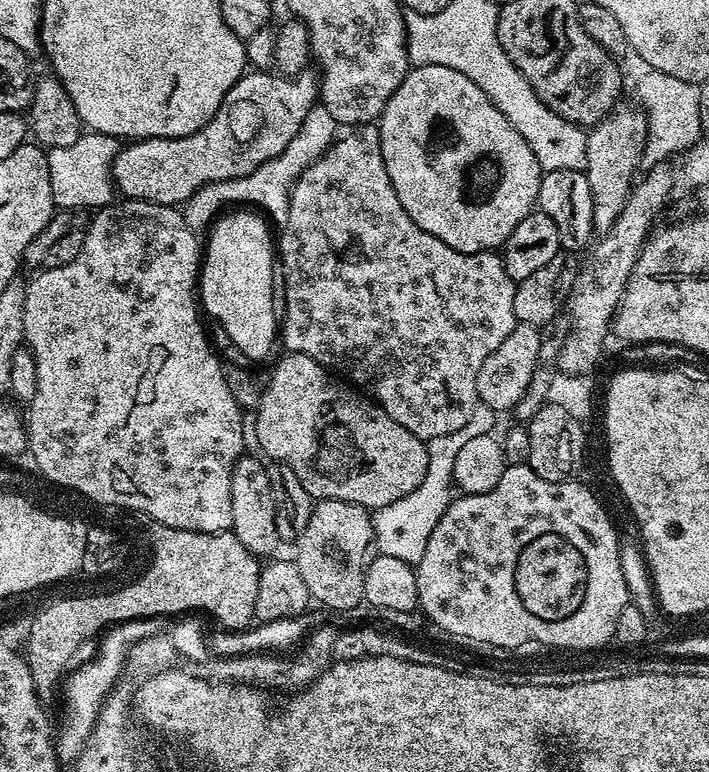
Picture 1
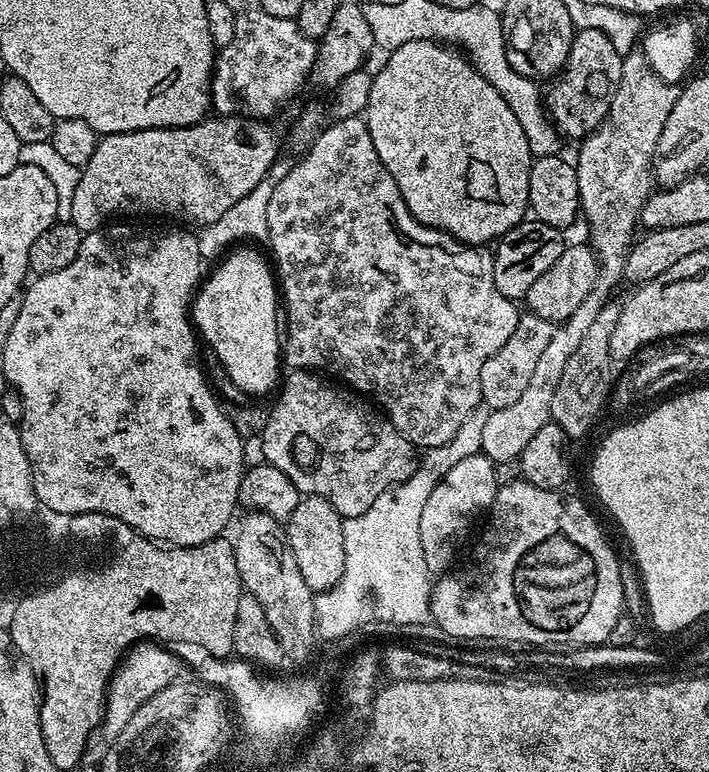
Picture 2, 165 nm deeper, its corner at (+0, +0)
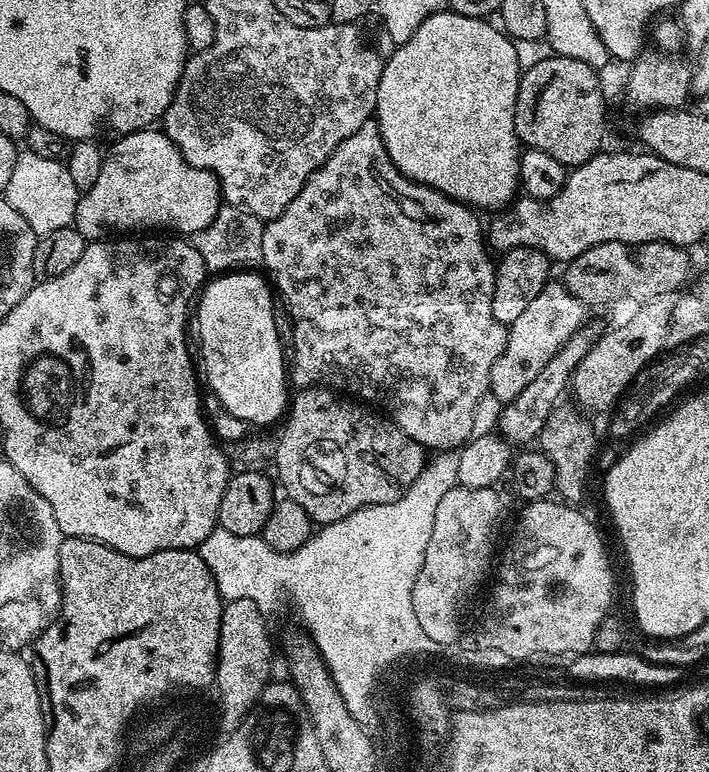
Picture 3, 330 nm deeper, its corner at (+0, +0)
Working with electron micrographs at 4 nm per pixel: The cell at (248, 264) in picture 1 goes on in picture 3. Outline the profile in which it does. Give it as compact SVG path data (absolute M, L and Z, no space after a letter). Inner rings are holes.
M237 270L209 279L194 308L194 332L200 335L200 356L204 359L202 376L208 379L208 388L216 395L217 402L236 420L245 420L248 424L272 424L285 415L290 403L290 384L286 379L286 348L280 345L276 312L272 309L274 292L269 281L258 273L256 270Z

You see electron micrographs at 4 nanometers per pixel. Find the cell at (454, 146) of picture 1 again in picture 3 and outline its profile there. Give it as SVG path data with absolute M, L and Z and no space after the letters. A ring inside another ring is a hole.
M445 10L426 18L426 22L422 22L422 26L418 26L418 30L414 30L414 34L410 34L407 42L393 47L391 49L393 51L392 57L387 57L384 60L382 78L378 82L378 98L374 113L374 119L382 134L382 142L386 146L386 154L390 154L394 166L402 175L410 178L416 184L425 184L428 188L438 190L442 194L446 194L451 200L457 200L459 204L466 204L473 210L481 210L480 208L503 209L513 203L520 188L522 145L514 130L514 110L516 109L522 69L518 62L518 54L512 37L501 31L495 23L493 24L487 19L466 18L451 10Z

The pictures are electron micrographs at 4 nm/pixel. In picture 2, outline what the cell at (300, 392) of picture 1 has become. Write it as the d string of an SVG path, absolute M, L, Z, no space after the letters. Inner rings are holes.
M311 370L287 374L258 443L264 451L263 459L282 470L301 494L326 498L341 518L361 516L374 506L378 494L414 474L417 449L367 399Z

